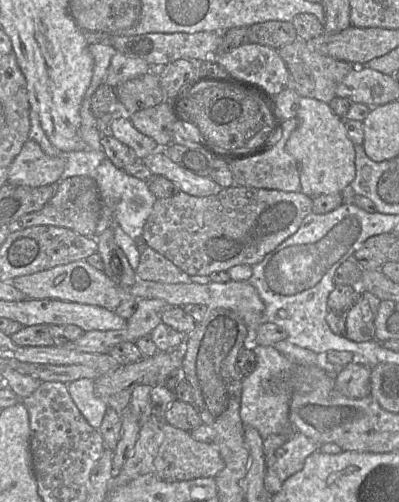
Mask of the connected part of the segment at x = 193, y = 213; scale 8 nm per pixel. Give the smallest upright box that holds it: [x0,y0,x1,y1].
[143,186,313,276]

